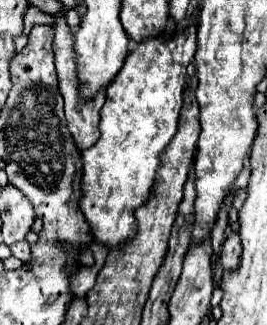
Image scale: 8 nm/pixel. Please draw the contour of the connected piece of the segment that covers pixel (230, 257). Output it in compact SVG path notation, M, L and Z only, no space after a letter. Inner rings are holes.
M230 233L228 239L222 245L220 251L220 263L224 271L234 271L240 267L240 257L242 257L242 245L238 233Z

